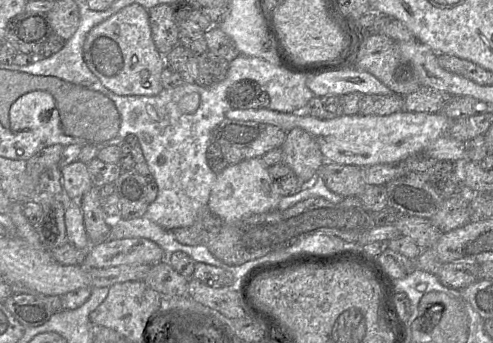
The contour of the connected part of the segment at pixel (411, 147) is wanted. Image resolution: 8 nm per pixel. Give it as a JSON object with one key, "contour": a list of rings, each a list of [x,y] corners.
{"contour":[[[269,108],[229,110],[226,119],[257,121],[276,126],[285,132],[301,128],[318,143],[326,162],[354,165],[360,168],[376,164],[404,161],[408,156],[424,152],[433,141],[447,134],[452,120],[444,114],[398,111],[390,115],[342,115],[319,119],[300,113],[286,113]]]}

